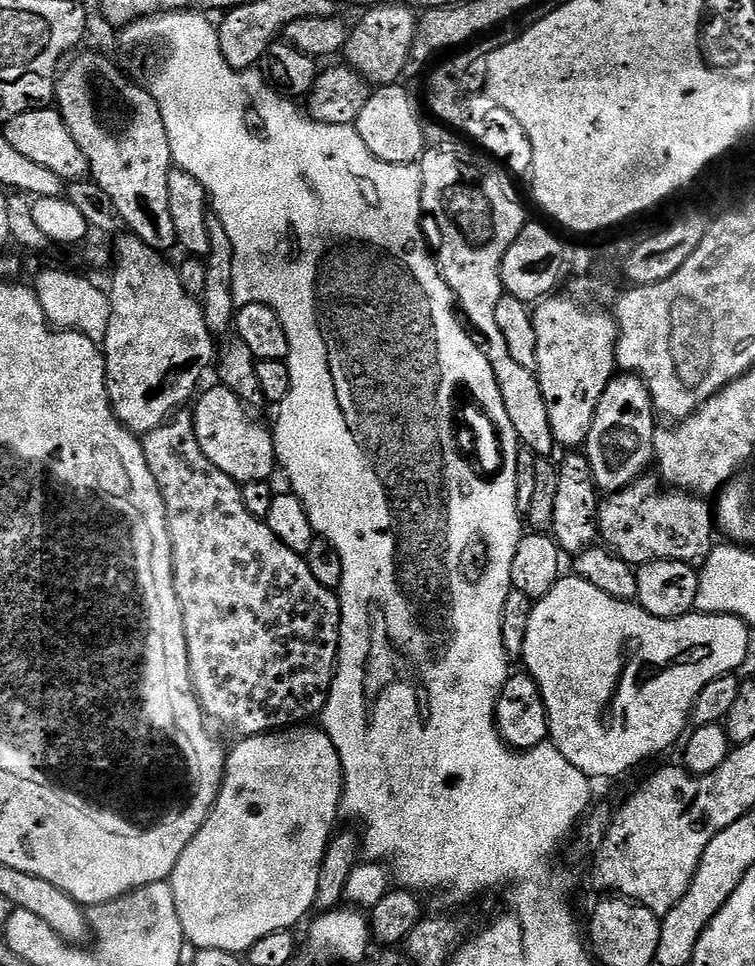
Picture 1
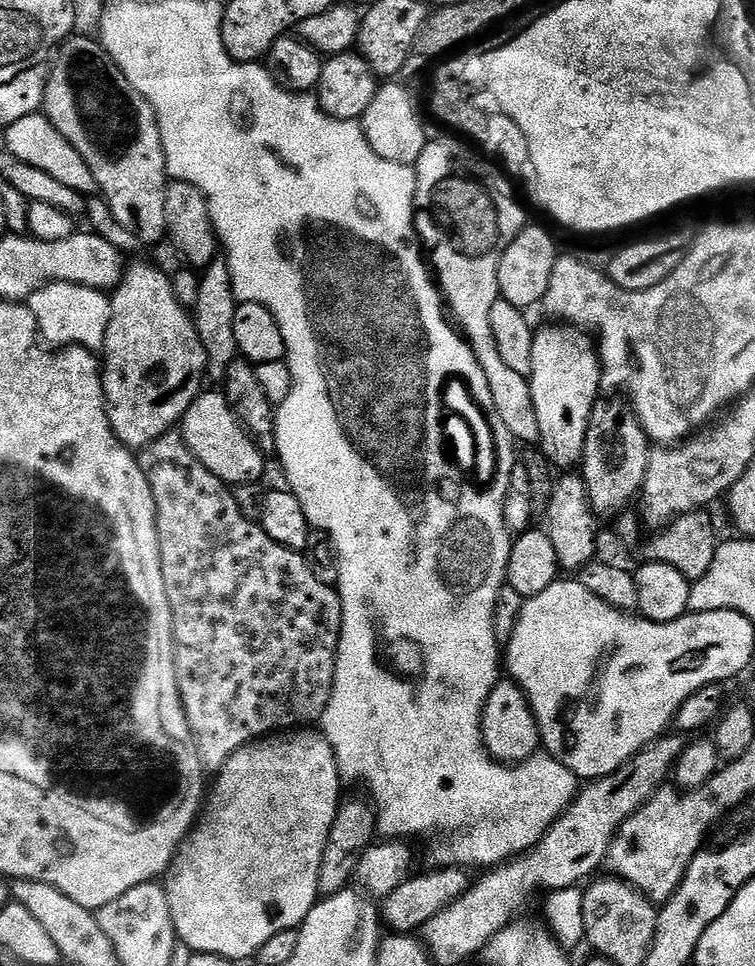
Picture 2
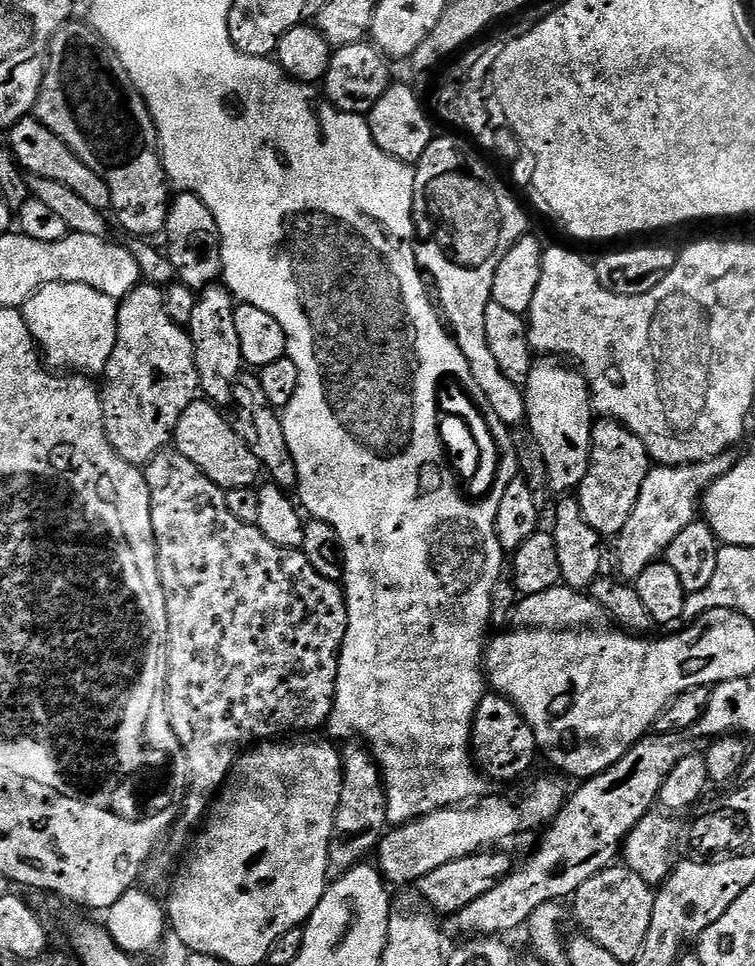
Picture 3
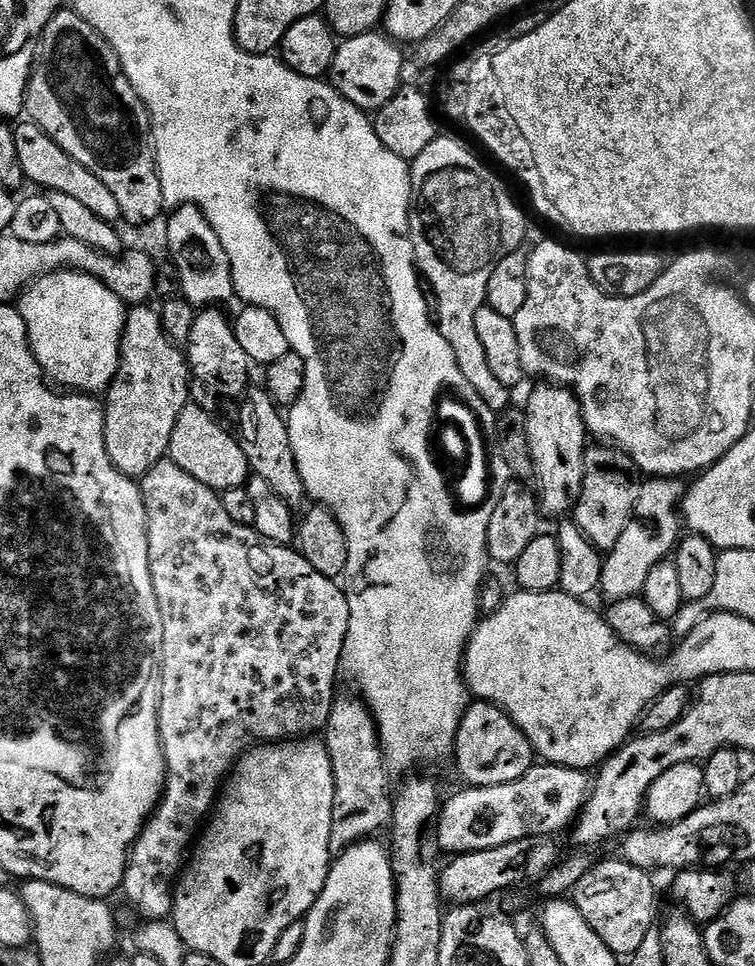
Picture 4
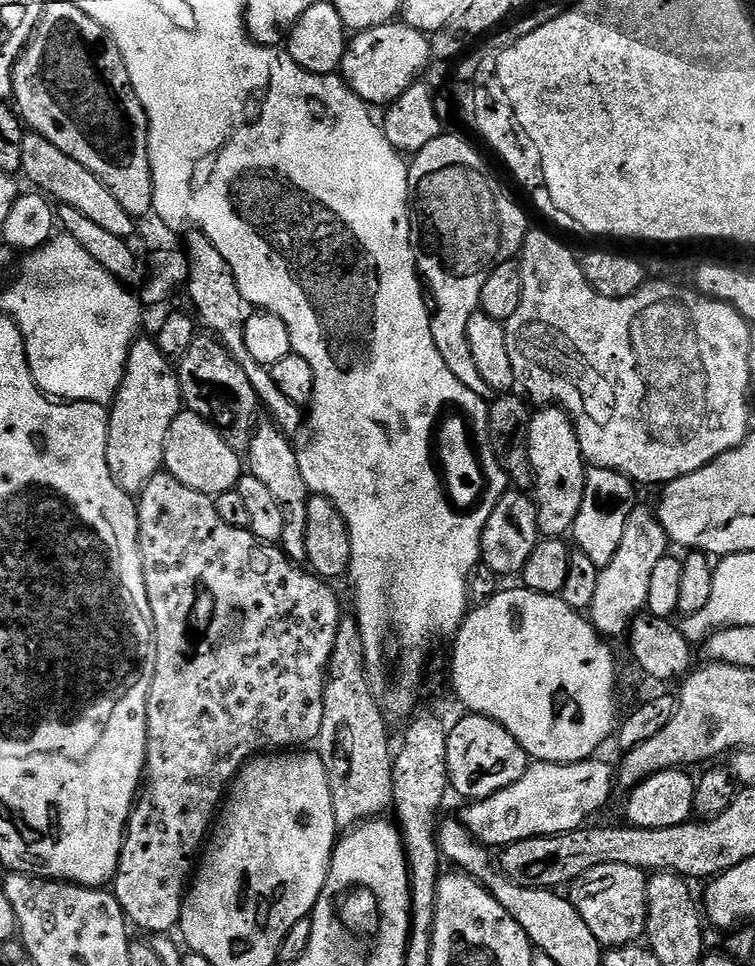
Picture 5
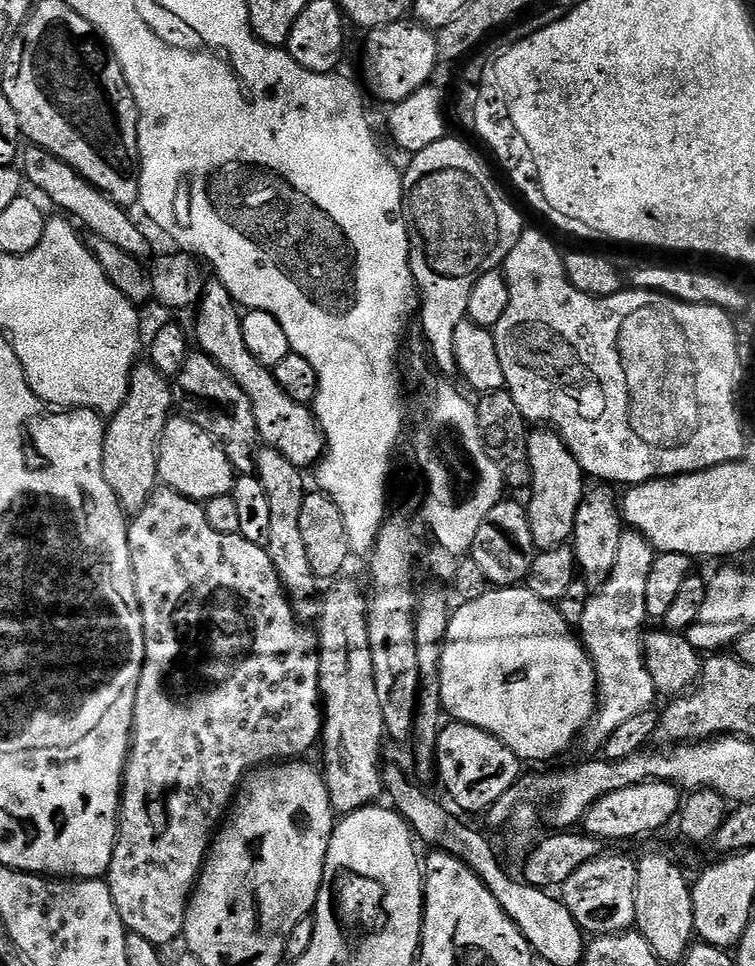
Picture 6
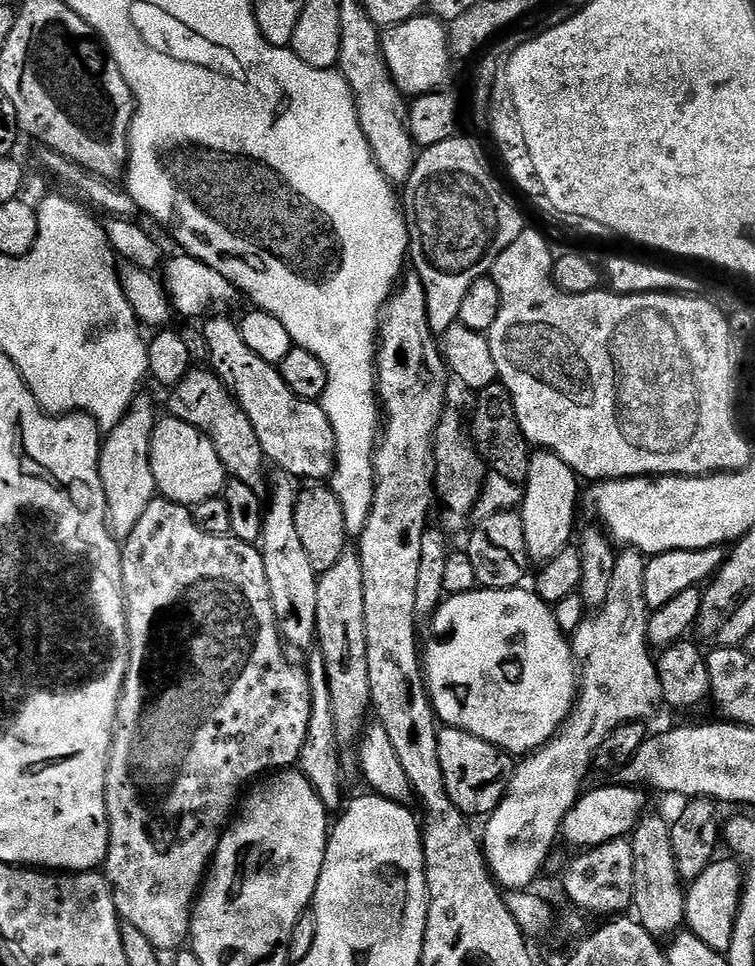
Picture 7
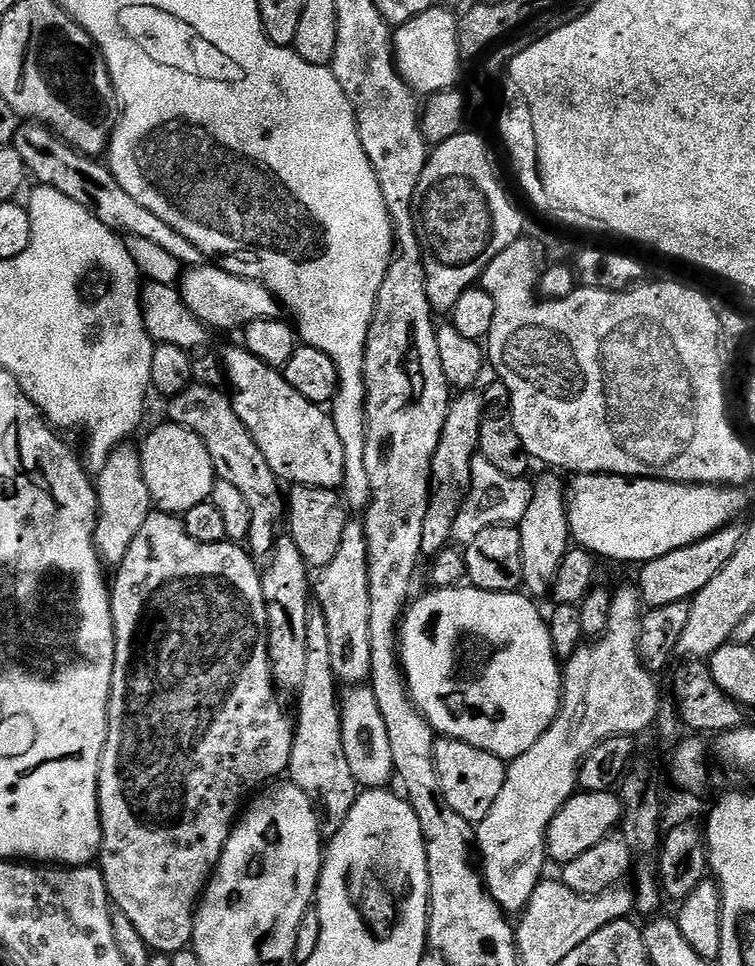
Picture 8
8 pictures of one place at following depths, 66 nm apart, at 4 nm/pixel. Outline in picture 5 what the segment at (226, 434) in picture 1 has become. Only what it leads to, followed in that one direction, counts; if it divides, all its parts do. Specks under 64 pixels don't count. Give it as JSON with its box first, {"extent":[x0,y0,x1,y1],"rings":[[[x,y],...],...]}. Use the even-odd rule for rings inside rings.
{"extent":[164,410,242,497],"rings":[[[182,410],[174,418],[164,447],[164,468],[190,490],[198,490],[210,497],[230,492],[239,484],[242,475],[242,456],[228,445],[217,425],[203,420],[198,414]]]}

